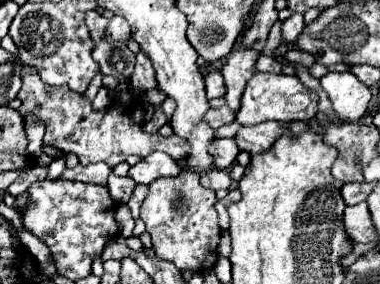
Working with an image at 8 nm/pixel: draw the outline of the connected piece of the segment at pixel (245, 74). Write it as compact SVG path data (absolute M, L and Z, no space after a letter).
M239 45L237 49L231 51L231 55L227 57L227 63L221 69L221 75L225 77L225 87L227 87L225 101L233 111L239 109L239 99L241 99L243 87L247 85L247 79L251 79L251 75L257 71L255 61L259 55L261 51Z

